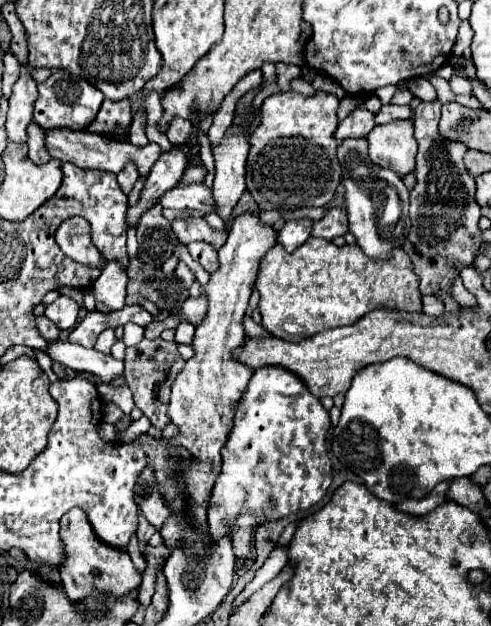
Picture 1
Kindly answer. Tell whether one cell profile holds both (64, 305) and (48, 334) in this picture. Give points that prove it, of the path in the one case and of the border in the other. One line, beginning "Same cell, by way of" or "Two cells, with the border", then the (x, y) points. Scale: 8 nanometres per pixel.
Two cells, with the border (44, 315), (47, 318), (49, 318), (49, 320), (53, 322), (54, 325), (57, 325), (60, 328), (60, 330)

